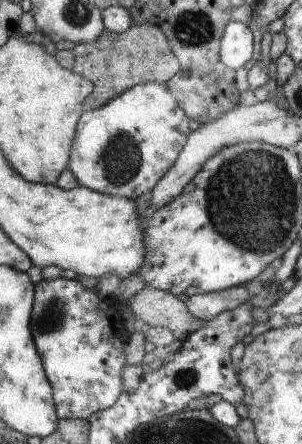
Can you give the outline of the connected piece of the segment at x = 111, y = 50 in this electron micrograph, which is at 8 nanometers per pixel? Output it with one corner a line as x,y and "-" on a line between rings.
149,22
131,25
121,34
105,30
96,43
78,44
73,52
73,72
86,78
96,89
92,96
88,96
88,108
104,107
141,83
167,84
181,70
179,60
172,52
163,30

